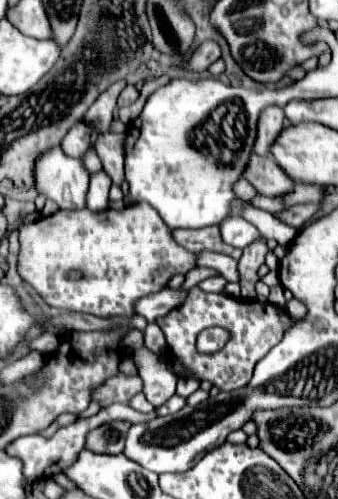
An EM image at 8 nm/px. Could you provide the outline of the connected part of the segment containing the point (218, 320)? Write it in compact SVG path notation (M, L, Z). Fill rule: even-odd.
M192 287L186 303L156 319L156 323L166 335L170 353L178 357L194 373L196 379L206 379L222 391L232 391L248 385L254 365L282 339L286 329L292 327L294 319L284 309L278 309L270 303L240 301L234 297L224 297L220 293L204 293L198 287ZM210 327L226 327L232 333L232 339L222 351L214 355L202 355L196 351L196 337L202 329Z

